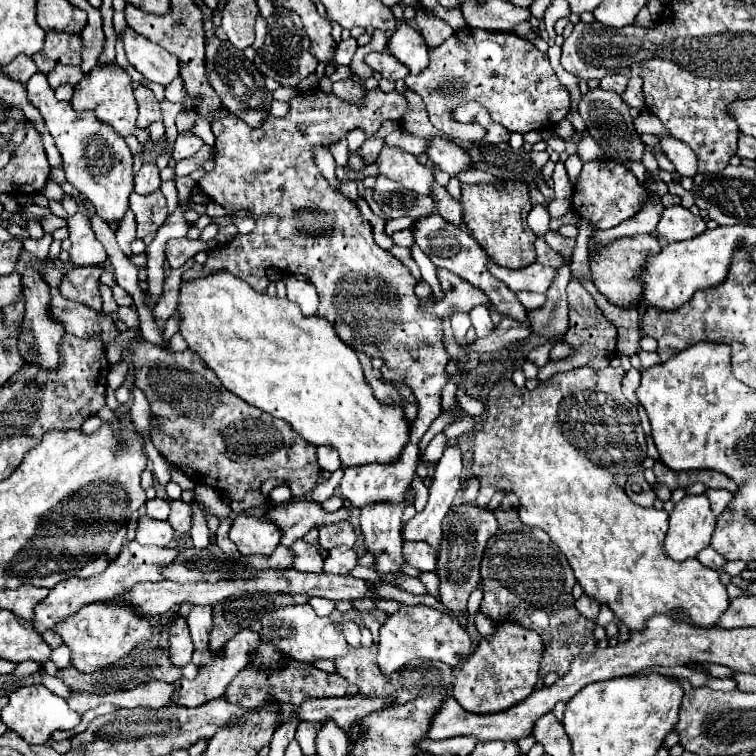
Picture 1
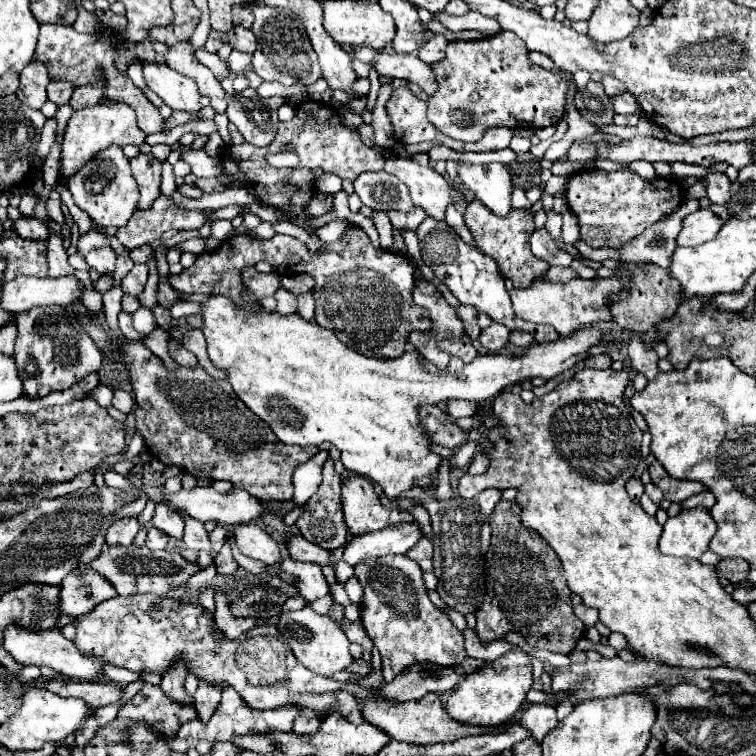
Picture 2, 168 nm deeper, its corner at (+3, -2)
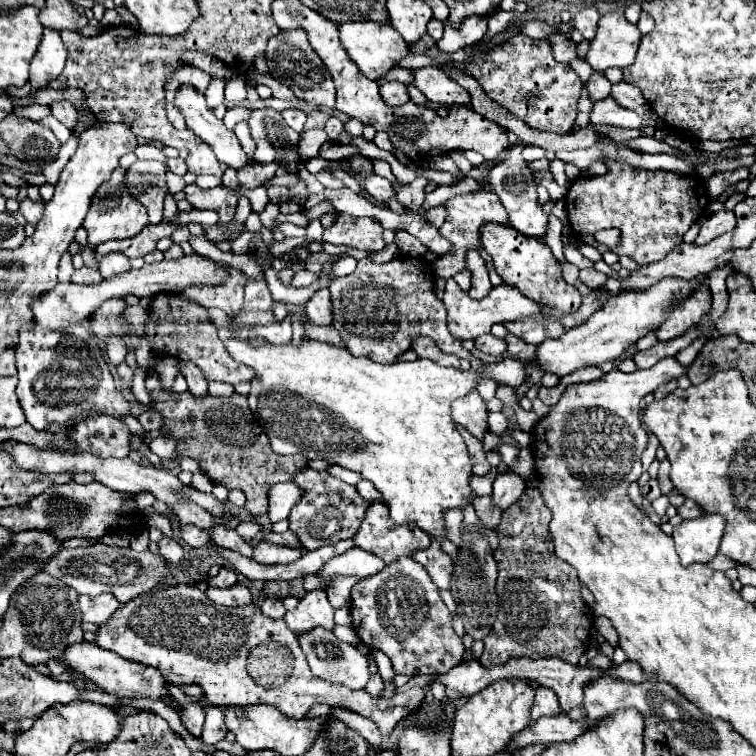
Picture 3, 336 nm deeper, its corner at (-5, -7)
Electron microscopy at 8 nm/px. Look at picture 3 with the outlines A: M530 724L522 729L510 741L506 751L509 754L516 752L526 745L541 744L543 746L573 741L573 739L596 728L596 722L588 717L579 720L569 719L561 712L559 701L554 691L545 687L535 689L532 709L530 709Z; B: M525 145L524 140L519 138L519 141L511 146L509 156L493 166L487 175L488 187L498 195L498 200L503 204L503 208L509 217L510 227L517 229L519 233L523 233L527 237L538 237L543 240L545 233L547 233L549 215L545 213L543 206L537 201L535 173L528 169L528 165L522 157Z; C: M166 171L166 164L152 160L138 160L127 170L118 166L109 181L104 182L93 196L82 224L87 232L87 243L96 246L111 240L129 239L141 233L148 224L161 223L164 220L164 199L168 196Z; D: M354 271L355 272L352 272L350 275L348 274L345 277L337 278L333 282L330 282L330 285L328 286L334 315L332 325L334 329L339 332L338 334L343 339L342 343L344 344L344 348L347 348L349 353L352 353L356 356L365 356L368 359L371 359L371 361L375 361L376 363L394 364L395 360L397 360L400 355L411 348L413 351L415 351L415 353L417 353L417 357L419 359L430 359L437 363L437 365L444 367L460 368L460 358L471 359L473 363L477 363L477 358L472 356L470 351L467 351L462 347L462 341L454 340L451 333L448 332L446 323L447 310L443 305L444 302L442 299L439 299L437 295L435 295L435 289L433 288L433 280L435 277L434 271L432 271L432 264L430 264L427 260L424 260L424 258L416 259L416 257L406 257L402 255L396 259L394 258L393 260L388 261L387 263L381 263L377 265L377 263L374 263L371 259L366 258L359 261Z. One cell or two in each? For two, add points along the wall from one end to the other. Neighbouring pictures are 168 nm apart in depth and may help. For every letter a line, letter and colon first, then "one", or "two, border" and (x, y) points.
A: two, border (562, 712), (556, 715), (539, 716), (532, 721)
B: one
C: two, border (126, 170), (125, 184), (132, 196), (146, 208), (148, 223)
D: two, border (410, 347), (410, 341), (415, 336), (423, 335), (430, 337), (445, 352), (460, 357)

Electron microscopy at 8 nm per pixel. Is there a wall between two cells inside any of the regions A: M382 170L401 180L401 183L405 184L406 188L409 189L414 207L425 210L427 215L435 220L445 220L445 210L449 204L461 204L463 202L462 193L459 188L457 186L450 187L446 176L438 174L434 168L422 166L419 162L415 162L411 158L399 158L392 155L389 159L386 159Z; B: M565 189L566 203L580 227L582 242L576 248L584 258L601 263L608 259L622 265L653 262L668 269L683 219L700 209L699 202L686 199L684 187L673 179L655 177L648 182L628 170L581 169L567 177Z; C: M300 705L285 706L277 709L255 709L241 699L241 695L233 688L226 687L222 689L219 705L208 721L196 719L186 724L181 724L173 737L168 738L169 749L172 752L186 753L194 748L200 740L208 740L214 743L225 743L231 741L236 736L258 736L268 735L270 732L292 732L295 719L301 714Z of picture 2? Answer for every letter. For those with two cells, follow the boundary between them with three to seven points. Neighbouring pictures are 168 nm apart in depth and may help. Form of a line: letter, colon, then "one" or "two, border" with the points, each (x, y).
A: one
B: two, border (685, 198), (675, 211), (664, 215), (618, 249), (610, 246), (590, 247), (582, 241)
C: one

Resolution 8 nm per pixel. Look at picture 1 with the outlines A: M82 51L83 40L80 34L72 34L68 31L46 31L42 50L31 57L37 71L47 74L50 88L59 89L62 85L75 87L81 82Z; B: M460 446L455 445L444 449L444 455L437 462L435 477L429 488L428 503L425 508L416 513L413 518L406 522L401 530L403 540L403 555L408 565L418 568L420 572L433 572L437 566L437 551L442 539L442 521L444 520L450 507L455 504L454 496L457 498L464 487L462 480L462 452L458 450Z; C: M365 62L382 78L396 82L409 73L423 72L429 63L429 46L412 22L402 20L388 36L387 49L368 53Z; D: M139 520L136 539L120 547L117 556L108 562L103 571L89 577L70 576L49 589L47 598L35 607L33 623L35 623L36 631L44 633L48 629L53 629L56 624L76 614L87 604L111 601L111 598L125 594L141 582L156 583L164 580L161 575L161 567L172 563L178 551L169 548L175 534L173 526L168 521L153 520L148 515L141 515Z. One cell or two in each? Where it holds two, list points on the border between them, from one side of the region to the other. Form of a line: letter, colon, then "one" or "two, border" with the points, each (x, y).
A: two, border (79, 65), (56, 64), (47, 75)
B: two, border (403, 542), (422, 540), (437, 550)
C: two, border (386, 51), (403, 63), (410, 72)
D: two, border (135, 540), (142, 544), (168, 547)

